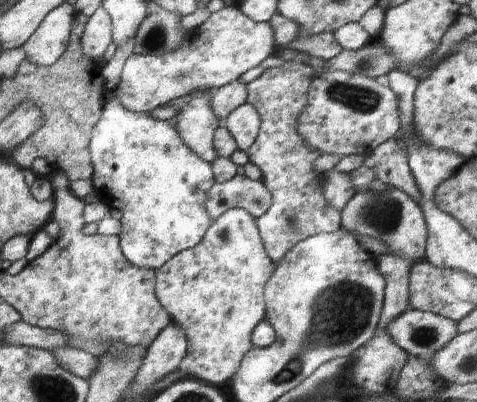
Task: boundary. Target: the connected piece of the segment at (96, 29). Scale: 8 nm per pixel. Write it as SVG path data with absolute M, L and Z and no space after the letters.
M100 5L85 24L84 38L81 39L83 51L103 64L103 54L113 42L113 28L109 12Z

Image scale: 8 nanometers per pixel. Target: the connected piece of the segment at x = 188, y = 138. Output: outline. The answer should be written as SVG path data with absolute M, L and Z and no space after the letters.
M197 90L193 93L196 96L190 102L180 105L180 114L172 120L172 124L181 133L185 144L211 163L219 156L213 138L221 126L221 120L213 111L210 100L214 92Z

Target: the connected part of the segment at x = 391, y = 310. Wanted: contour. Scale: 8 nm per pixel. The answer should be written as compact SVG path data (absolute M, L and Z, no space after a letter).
M378 255L378 272L385 280L384 310L377 330L386 330L411 308L409 279L412 266L403 256Z

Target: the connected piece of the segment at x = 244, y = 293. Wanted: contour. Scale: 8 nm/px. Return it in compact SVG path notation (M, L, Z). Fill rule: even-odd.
M241 208L226 210L220 217L213 219L208 234L196 247L180 251L155 272L158 302L169 314L171 323L176 322L186 336L190 336L190 356L186 356L186 363L182 362L177 372L182 378L205 380L208 384L220 386L224 382L228 383L253 348L253 331L264 318L264 282L268 283L274 274L274 264L270 262L256 218Z

